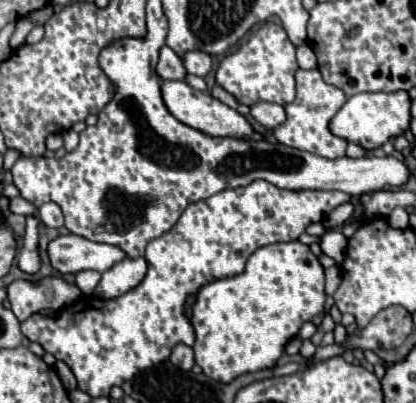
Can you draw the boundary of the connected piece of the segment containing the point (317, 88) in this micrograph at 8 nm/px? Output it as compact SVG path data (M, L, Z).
M298 70L296 72L296 100L286 104L286 120L278 128L272 130L276 140L284 146L306 150L324 158L342 158L346 156L348 142L344 138L336 138L328 124L334 118L334 114L340 110L340 102L346 102L346 96L340 88L326 84L318 70Z

